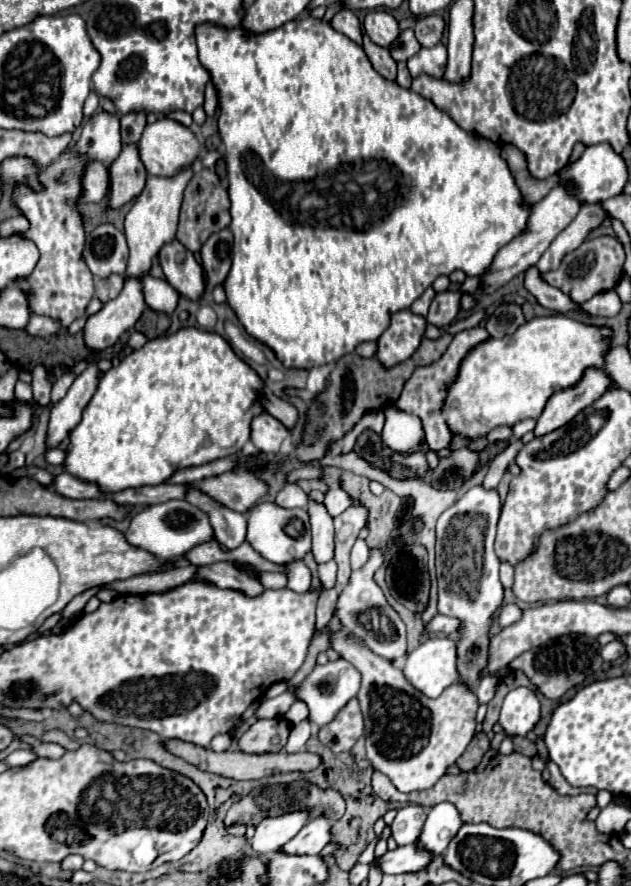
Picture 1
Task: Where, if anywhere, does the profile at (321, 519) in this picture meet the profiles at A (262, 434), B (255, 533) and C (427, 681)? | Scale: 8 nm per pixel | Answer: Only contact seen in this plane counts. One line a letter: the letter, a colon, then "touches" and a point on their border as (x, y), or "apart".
A: apart
B: touches (310, 529)
C: apart

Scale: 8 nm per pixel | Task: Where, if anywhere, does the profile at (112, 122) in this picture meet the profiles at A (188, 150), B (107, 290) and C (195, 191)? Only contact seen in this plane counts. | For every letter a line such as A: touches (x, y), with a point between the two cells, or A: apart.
A: apart
B: touches (93, 286)
C: apart

